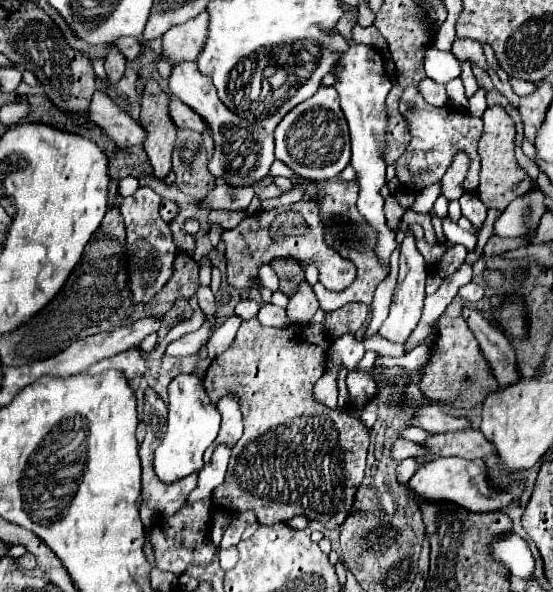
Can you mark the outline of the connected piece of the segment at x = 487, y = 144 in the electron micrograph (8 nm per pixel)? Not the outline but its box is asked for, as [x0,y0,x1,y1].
[479,105,533,211]

